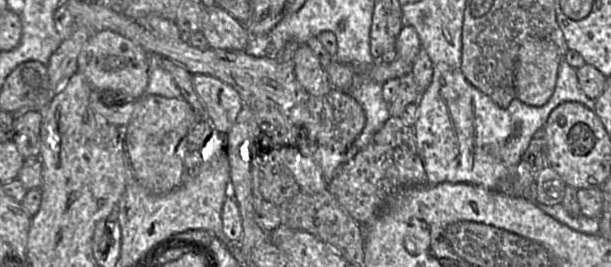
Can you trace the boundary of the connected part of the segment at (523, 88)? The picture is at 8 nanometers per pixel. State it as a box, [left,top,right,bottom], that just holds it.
[516,38,562,107]

